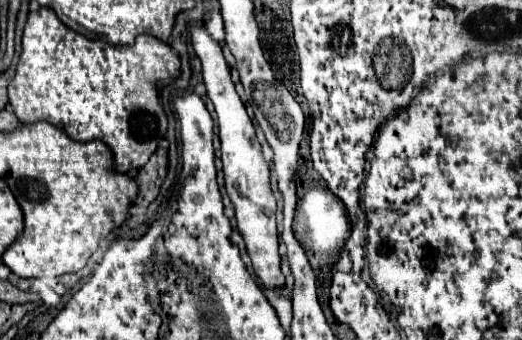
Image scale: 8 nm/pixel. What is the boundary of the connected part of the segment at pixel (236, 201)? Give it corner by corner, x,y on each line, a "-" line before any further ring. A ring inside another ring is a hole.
191,25
191,41
193,41
193,49
197,57
203,63
203,83
207,87
207,95
213,101
215,111
217,111
225,189
235,207
239,233
245,239
253,269
261,277
263,287
283,289
285,277
281,273
281,257
277,253
279,237
277,237
277,219
275,219
275,197
269,185
269,165
261,153
261,145
257,141
253,123
235,91
231,73
229,73
229,67
225,63
219,43
205,31
203,25

